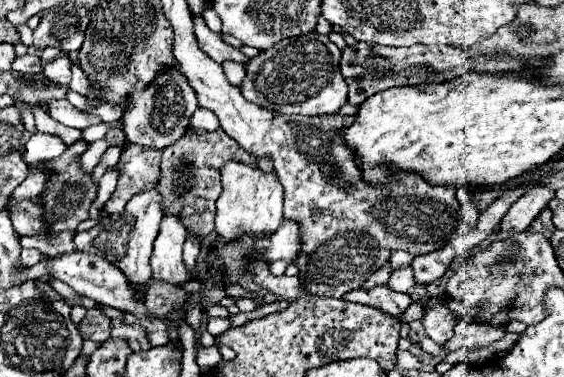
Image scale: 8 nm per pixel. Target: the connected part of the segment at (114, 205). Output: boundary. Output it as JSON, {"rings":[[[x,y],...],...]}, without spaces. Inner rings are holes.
{"rings":[[[129,146],[121,154],[121,174],[115,192],[111,194],[105,210],[109,214],[123,212],[125,204],[139,192],[155,188],[159,180],[159,150]]]}

